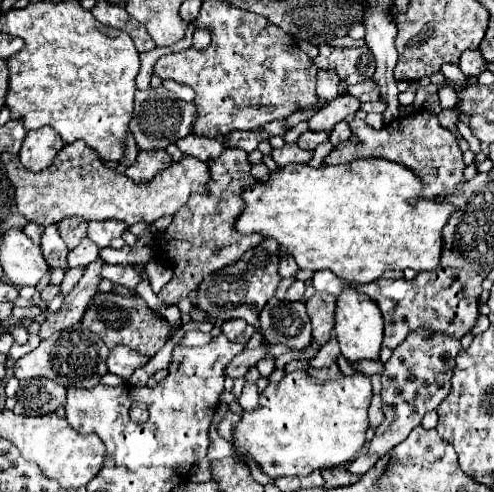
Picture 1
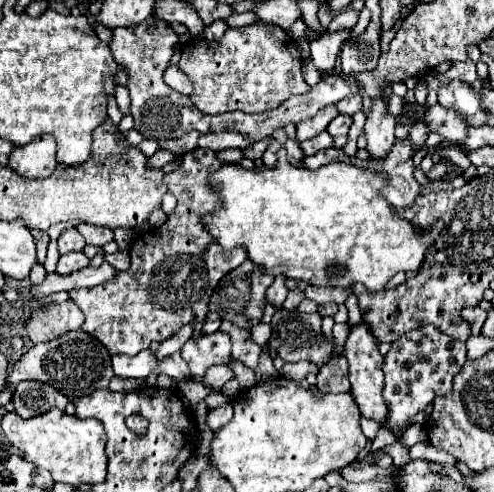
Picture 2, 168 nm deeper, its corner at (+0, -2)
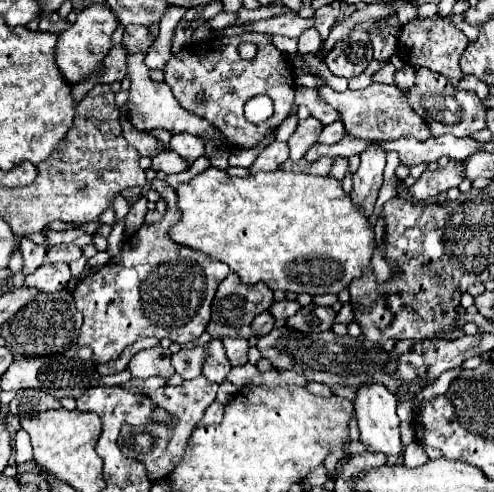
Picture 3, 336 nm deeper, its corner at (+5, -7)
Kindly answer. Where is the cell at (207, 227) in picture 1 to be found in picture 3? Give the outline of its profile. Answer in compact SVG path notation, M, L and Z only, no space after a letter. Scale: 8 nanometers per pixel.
M155 180L153 188L159 190L167 204L163 218L151 226L141 226L139 232L123 244L119 256L111 258L99 272L81 280L73 292L73 302L85 318L79 344L89 346L99 364L119 358L127 346L145 336L155 336L159 340L171 338L179 344L197 340L209 324L215 290L231 272L227 264L171 240L169 228L181 220L181 210L177 208L175 192L171 192L167 184L157 184L159 180Z

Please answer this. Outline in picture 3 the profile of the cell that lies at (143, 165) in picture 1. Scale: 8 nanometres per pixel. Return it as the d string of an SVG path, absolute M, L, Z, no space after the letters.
M161 152L157 156L153 156L153 164L151 164L153 170L161 170L161 172L167 172L167 174L173 174L173 172L183 172L189 168L189 164L177 156L175 152Z

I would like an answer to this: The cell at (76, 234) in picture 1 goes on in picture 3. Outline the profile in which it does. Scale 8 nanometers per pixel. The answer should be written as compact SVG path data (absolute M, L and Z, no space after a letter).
M57 244L57 246L49 248L47 256L49 256L49 262L69 264L69 262L73 262L73 260L77 260L81 256L81 248L77 248L75 244Z

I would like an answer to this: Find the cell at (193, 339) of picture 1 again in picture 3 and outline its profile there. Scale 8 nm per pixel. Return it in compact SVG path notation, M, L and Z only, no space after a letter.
M155 346L151 350L141 350L131 358L127 372L131 374L131 378L139 378L139 380L151 376L159 376L167 380L175 374L175 368L171 364L171 350L165 350L161 346Z

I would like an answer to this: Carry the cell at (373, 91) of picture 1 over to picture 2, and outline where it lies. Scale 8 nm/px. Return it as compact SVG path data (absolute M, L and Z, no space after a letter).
M354 95L354 97L348 97L348 99L342 99L340 103L336 103L338 111L342 115L354 115L356 111L362 109L362 97L360 95Z

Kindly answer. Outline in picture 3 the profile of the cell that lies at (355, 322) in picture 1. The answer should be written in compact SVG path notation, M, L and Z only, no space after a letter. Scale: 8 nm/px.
M365 384L357 388L357 398L355 398L355 418L359 422L359 432L361 432L361 442L371 450L371 452L383 452L389 456L397 456L403 446L401 446L401 436L399 436L399 416L395 414L397 408L397 398L389 392L387 386L383 384Z

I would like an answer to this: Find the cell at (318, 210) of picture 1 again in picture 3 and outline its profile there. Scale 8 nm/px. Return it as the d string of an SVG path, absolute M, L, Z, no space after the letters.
M211 166L191 182L179 184L175 192L179 198L177 206L183 216L169 230L171 238L177 244L195 248L219 262L225 262L245 284L265 282L271 290L297 294L307 292L311 296L337 294L347 288L351 280L361 278L363 268L371 266L371 256L375 252L375 228L333 176L319 178L303 172L277 170L239 178Z

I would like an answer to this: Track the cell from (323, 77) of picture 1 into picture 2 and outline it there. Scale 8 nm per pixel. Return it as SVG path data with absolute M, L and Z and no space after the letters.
M352 29L344 31L334 31L334 33L322 33L320 39L310 41L310 51L312 51L312 61L320 73L324 69L332 69L336 63L336 55L342 47L342 43L350 37Z

